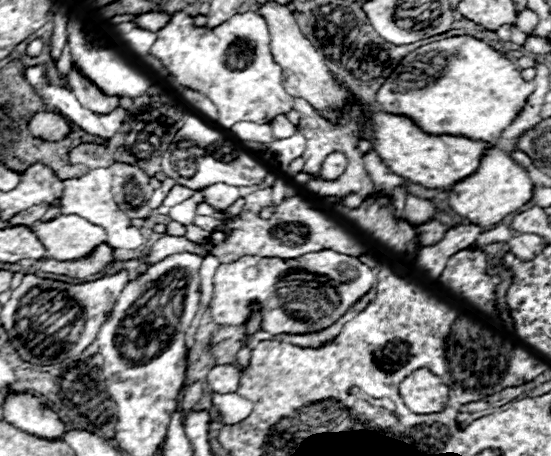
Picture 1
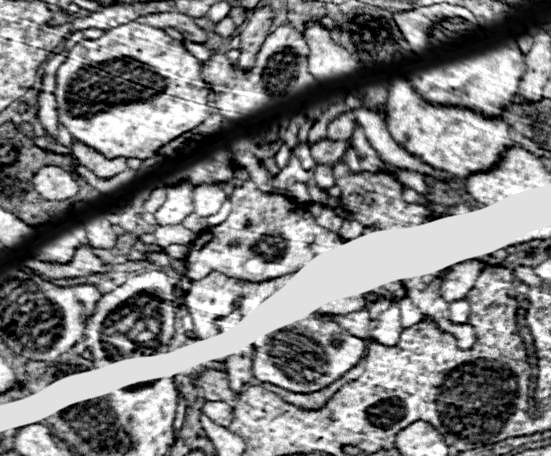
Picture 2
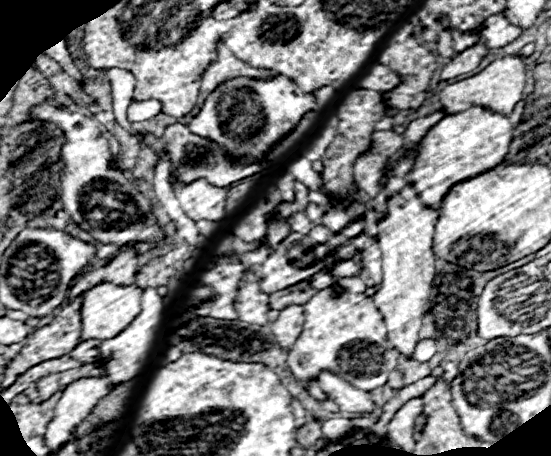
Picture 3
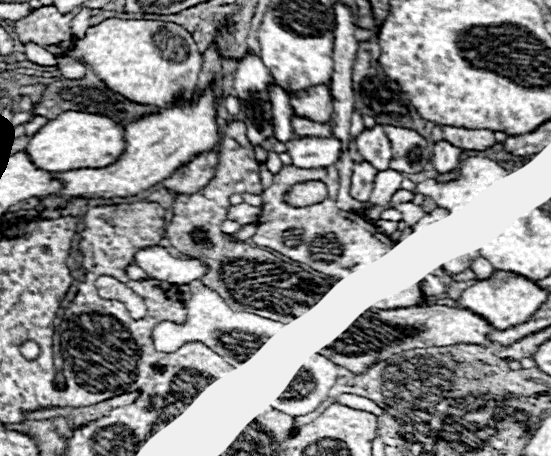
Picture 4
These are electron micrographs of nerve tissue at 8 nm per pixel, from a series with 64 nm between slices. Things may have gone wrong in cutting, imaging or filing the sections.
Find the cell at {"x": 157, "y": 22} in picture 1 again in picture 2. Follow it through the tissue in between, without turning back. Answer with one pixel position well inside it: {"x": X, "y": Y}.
{"x": 200, "y": 52}

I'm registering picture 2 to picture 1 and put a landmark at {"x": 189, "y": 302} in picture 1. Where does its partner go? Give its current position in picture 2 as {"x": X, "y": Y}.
{"x": 170, "y": 319}

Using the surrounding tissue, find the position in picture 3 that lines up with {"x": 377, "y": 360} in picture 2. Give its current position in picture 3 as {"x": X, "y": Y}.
{"x": 305, "y": 82}

